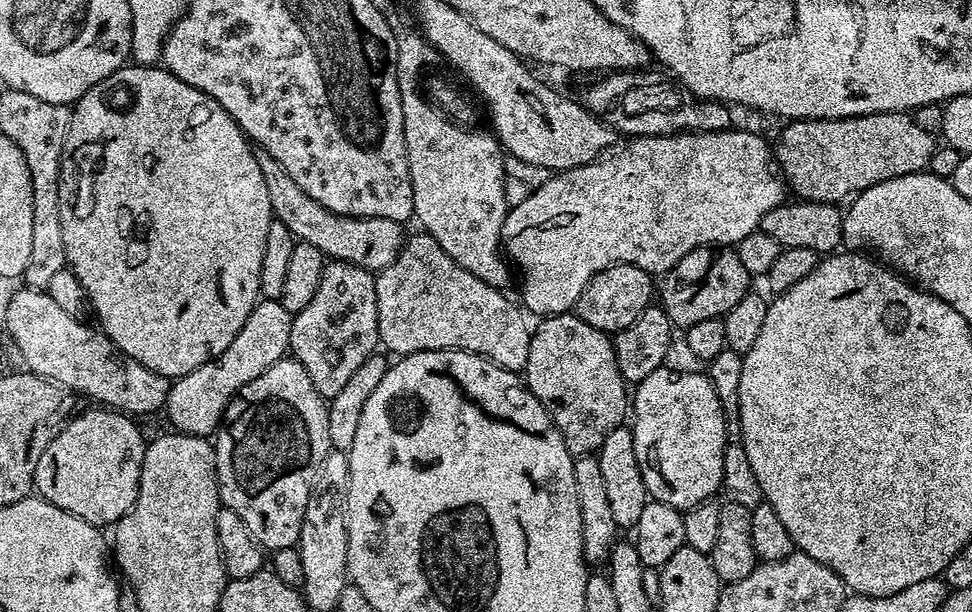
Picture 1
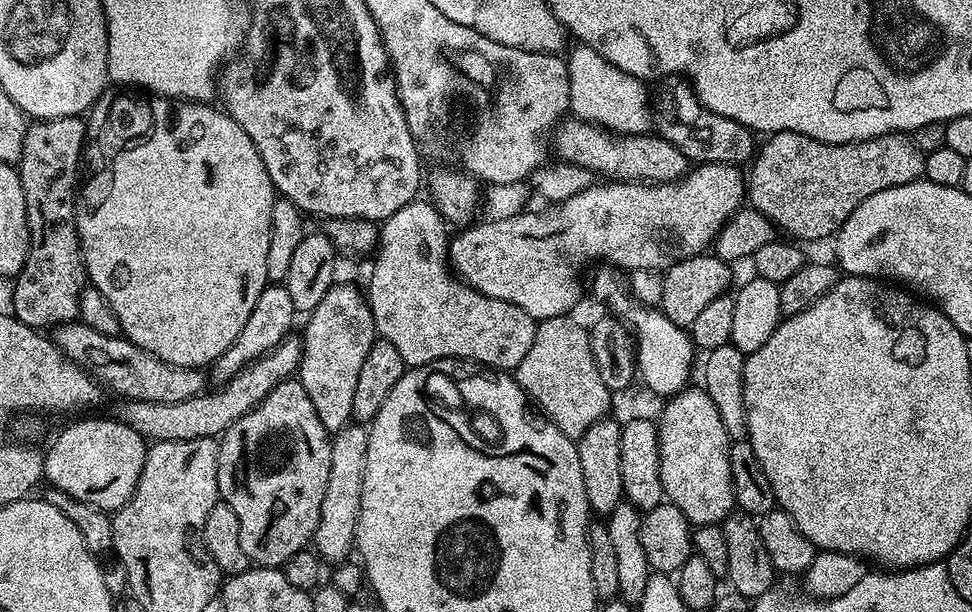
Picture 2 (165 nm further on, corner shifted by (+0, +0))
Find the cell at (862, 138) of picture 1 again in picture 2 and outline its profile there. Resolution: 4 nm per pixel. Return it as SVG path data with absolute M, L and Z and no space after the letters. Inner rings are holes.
M774 132L755 153L751 161L752 173L746 176L746 196L751 207L758 209L766 219L780 228L785 237L796 242L824 240L835 237L850 214L870 194L886 190L890 186L902 186L906 182L921 179L925 153L914 146L911 135L902 132L887 132L872 140L855 140L853 144L827 144L797 132Z

